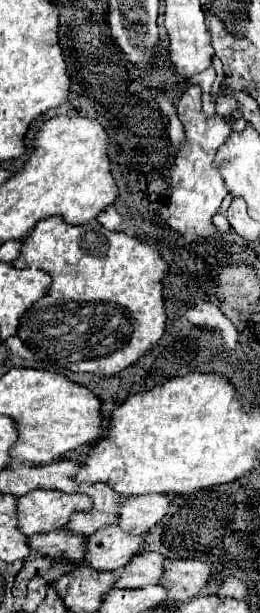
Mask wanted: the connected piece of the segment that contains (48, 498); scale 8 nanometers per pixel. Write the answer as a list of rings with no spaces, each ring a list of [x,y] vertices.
[[[34,490],[18,500],[18,530],[26,536],[40,534],[40,532],[52,532],[66,526],[66,520],[74,512],[84,512],[92,508],[92,500],[84,494],[62,494],[56,490]]]

